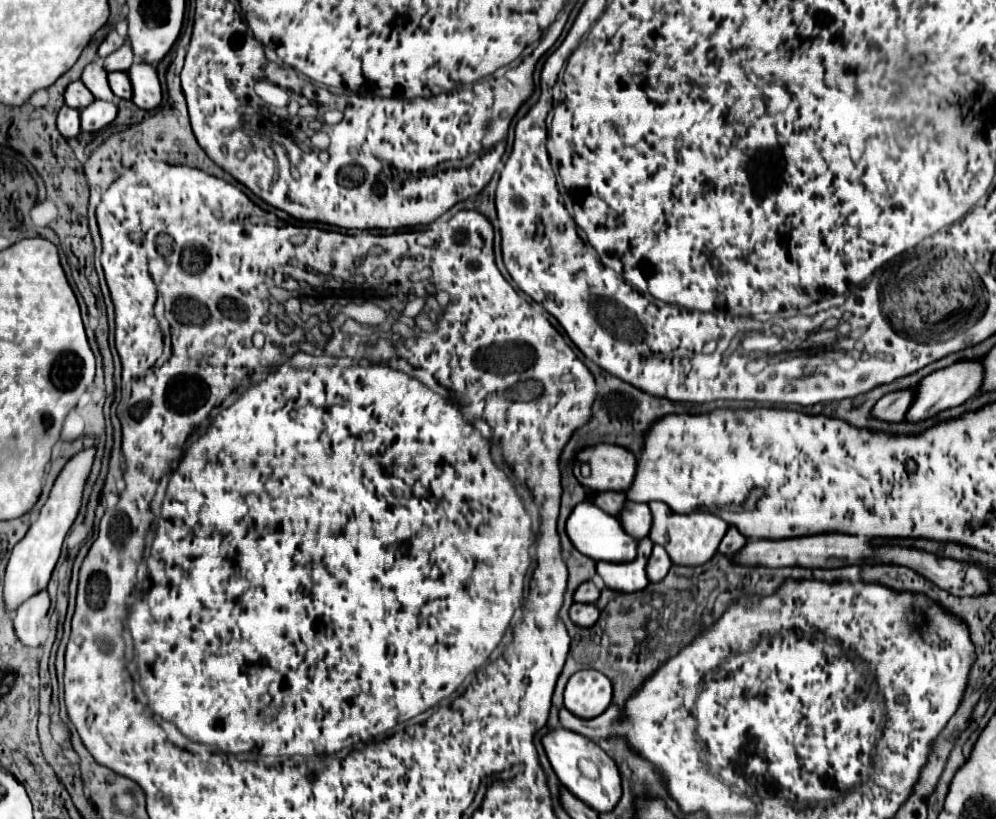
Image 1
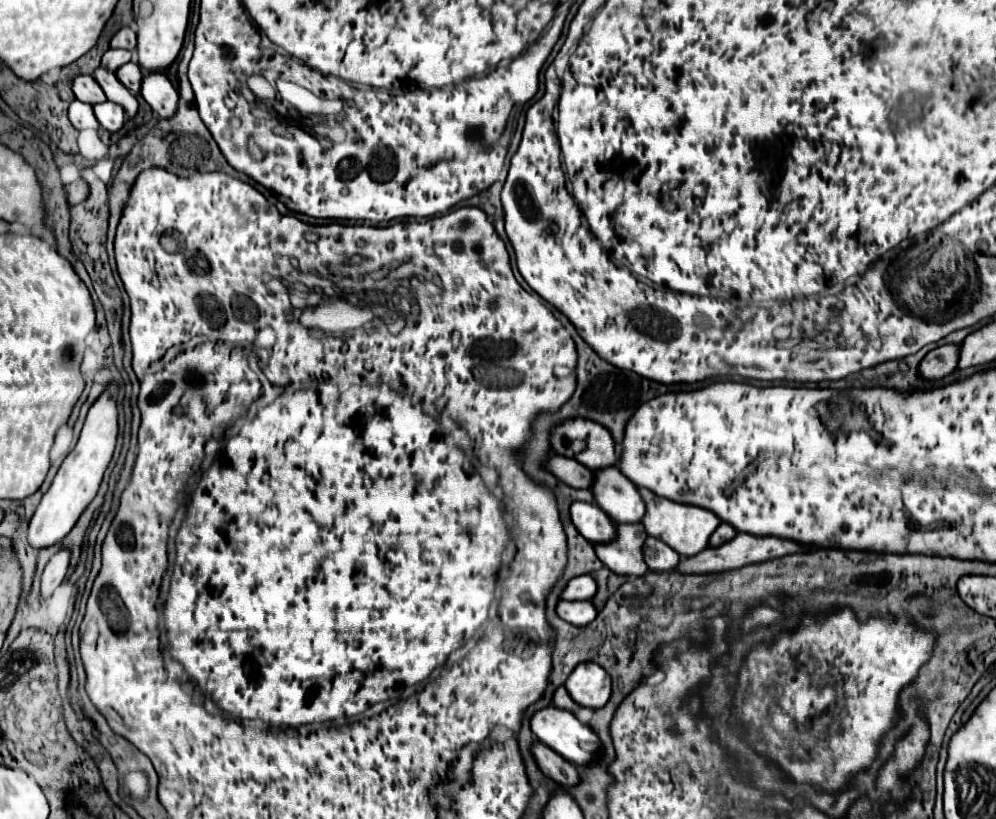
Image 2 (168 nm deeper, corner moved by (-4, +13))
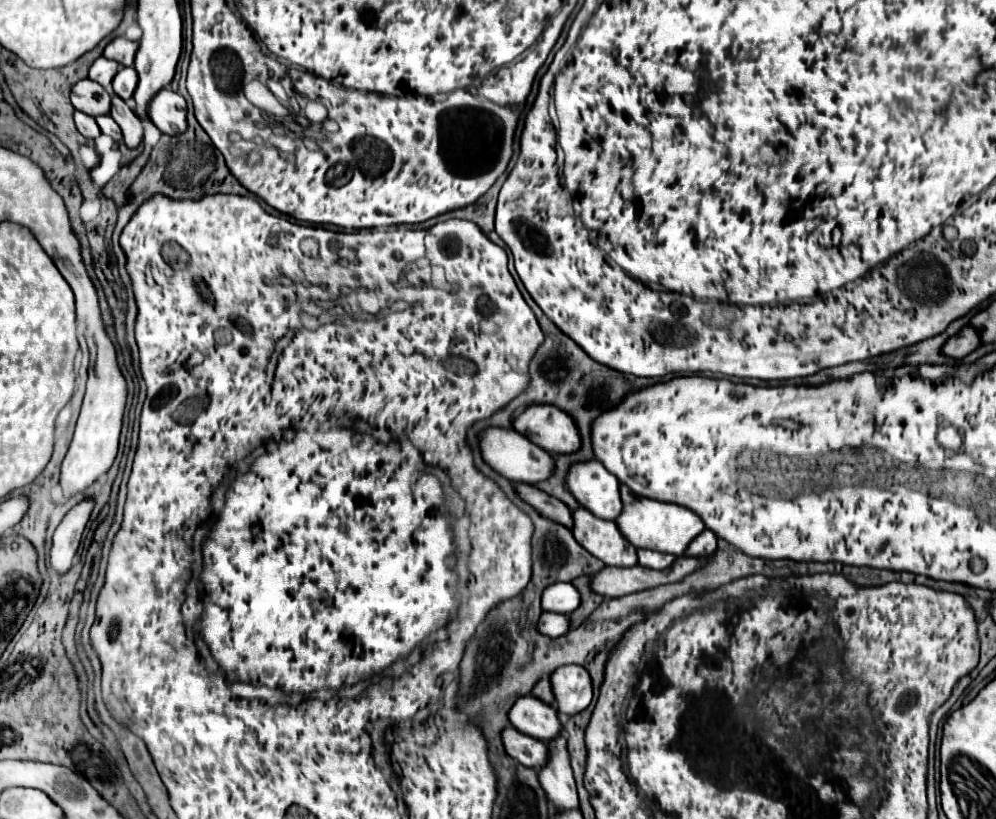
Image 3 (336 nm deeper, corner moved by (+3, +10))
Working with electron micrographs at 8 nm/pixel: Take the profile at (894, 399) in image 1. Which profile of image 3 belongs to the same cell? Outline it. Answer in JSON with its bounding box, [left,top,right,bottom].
[942,327,978,359]

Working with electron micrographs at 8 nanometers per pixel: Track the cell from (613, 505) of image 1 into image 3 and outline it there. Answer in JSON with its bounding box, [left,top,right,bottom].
[480,429,554,485]

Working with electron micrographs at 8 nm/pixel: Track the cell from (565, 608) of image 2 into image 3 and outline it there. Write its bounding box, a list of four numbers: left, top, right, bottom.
[538,613,570,637]

